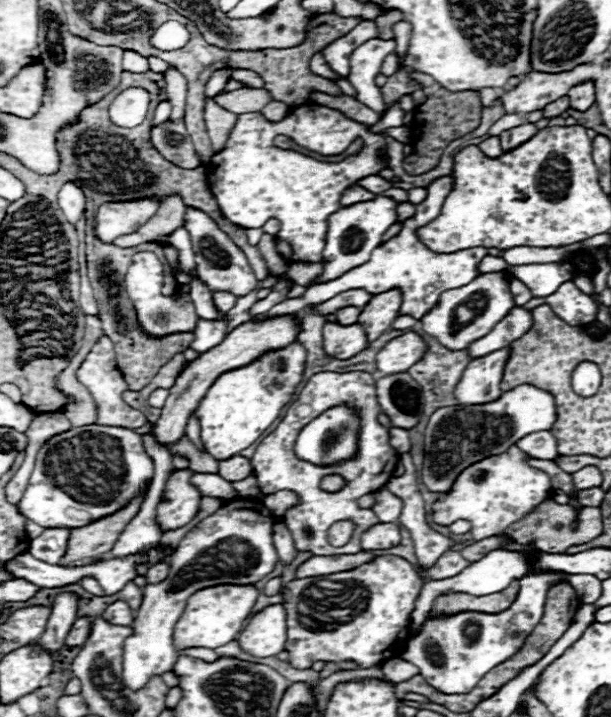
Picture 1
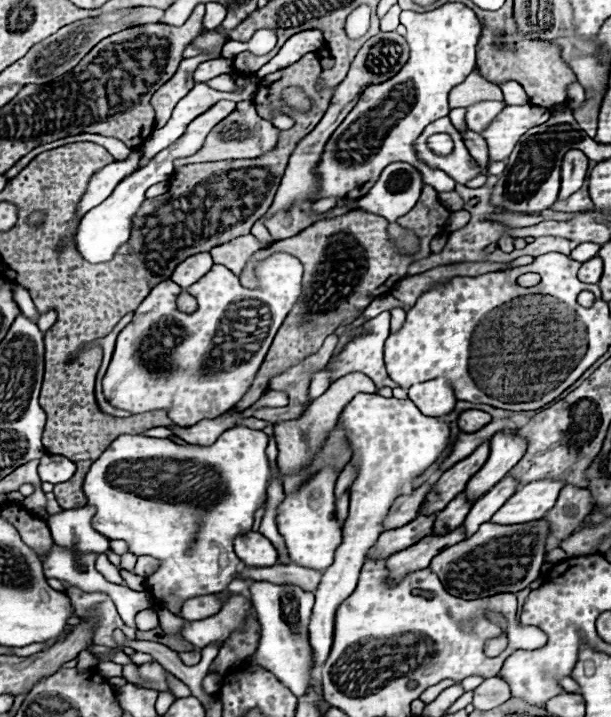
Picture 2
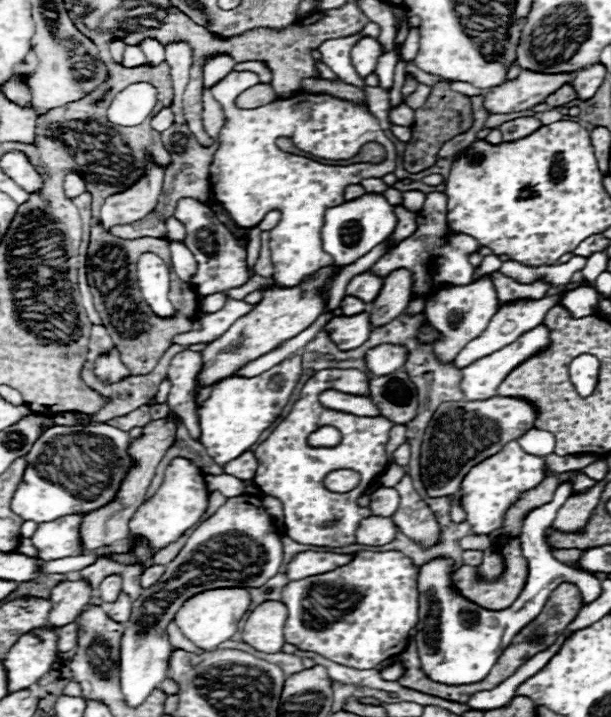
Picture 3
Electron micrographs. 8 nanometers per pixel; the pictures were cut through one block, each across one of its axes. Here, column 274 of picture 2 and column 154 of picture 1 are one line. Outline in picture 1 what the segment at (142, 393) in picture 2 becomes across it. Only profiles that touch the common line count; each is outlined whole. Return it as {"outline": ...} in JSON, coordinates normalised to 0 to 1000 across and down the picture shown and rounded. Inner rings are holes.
{"outline":[[[226,351],[216,360],[216,368],[206,382],[206,404],[213,418],[219,421],[219,430],[226,435],[226,446],[232,457],[252,469],[272,469],[282,463],[314,463],[321,455],[321,432],[311,418],[311,410],[301,404],[291,404],[285,413],[268,413],[265,404],[268,396],[268,371],[255,360],[252,351]]]}

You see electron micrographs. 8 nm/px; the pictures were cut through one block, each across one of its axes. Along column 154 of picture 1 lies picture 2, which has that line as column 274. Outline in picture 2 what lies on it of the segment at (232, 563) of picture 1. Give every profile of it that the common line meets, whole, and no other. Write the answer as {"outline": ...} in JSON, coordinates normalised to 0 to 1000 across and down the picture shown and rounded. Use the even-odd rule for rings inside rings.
{"outline":[[[412,812],[409,834],[416,837],[416,851],[426,868],[426,898],[422,907],[406,915],[398,925],[419,926],[445,937],[481,971],[498,971],[511,954],[511,904],[504,898],[504,868],[511,856],[514,828],[501,826],[484,815],[445,815],[445,812]]]}

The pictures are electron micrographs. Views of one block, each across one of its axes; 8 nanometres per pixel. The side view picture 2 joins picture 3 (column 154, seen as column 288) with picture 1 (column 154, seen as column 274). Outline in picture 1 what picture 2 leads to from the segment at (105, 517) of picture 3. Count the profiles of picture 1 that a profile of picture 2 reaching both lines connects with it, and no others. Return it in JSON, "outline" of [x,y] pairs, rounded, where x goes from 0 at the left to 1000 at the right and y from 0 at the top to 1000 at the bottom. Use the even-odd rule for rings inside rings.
{"outline":[[[475,438],[475,441],[452,441],[452,444],[439,444],[439,446],[429,446],[429,449],[399,449],[393,455],[386,455],[373,469],[370,474],[363,474],[363,480],[344,485],[344,491],[334,491],[331,497],[324,497],[311,513],[304,513],[285,541],[278,541],[278,552],[265,569],[265,577],[259,583],[259,589],[249,594],[249,605],[255,611],[259,619],[265,622],[278,622],[285,619],[304,600],[304,589],[308,589],[308,580],[314,572],[324,569],[327,558],[337,552],[340,541],[350,536],[350,530],[373,519],[373,516],[386,516],[386,513],[396,513],[396,510],[406,510],[412,508],[419,499],[426,499],[429,494],[442,491],[442,488],[455,488],[455,485],[465,485],[471,483],[475,477],[481,477],[488,471],[488,463],[494,457],[494,446],[488,446],[484,438]]]}

